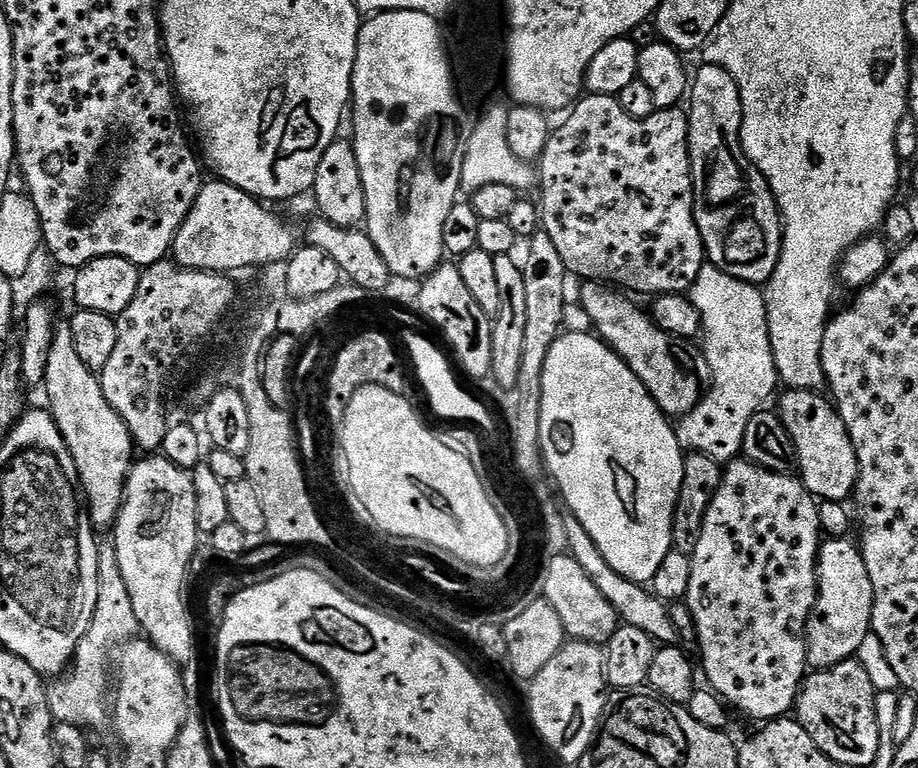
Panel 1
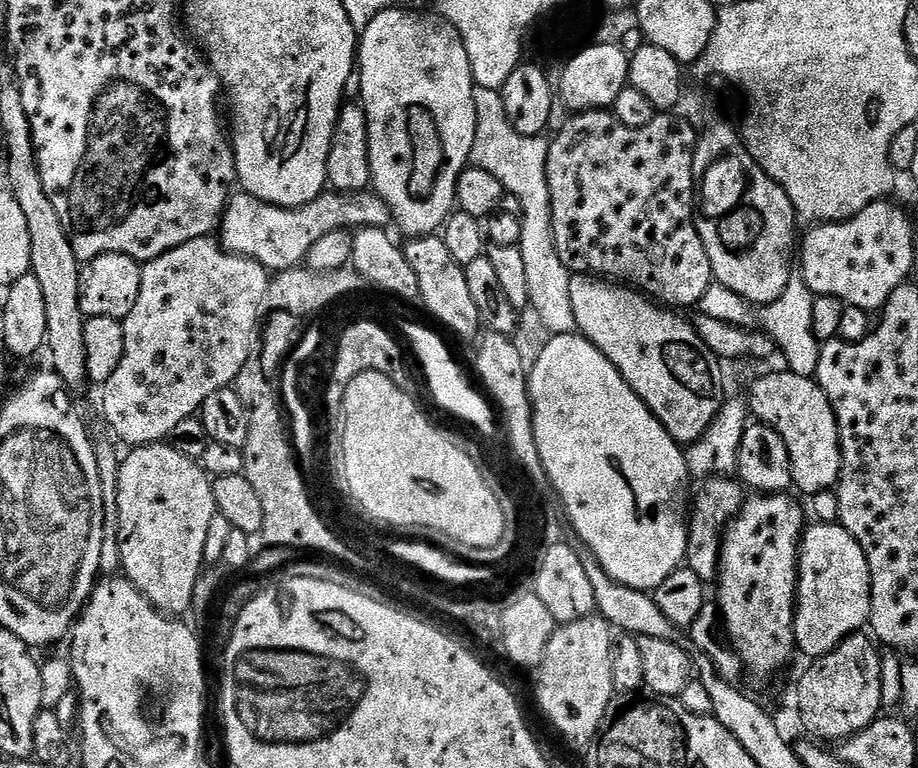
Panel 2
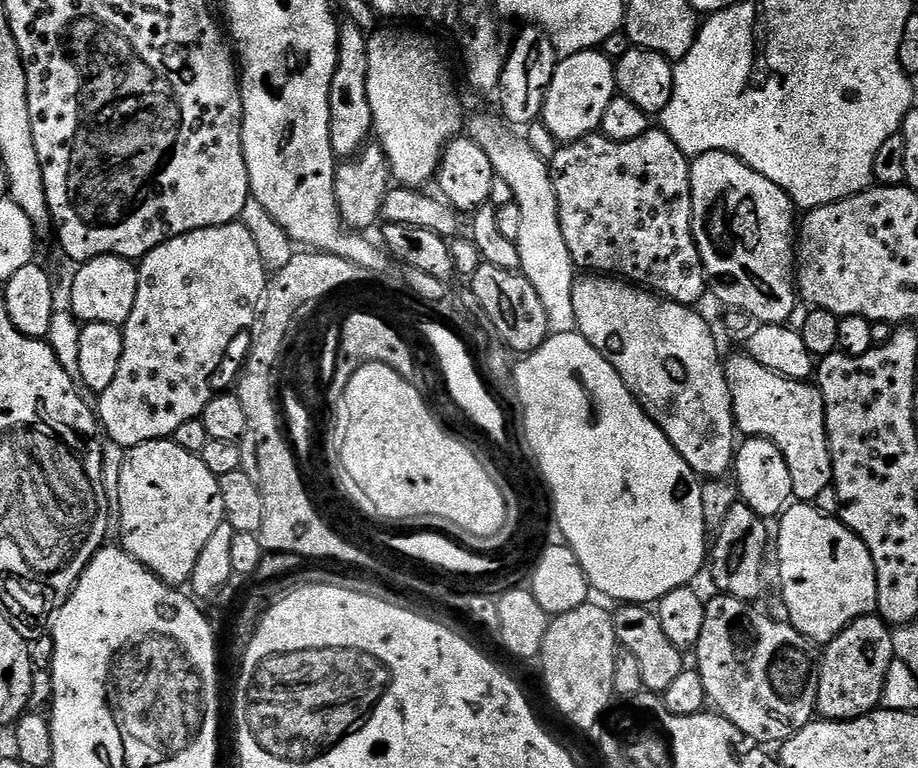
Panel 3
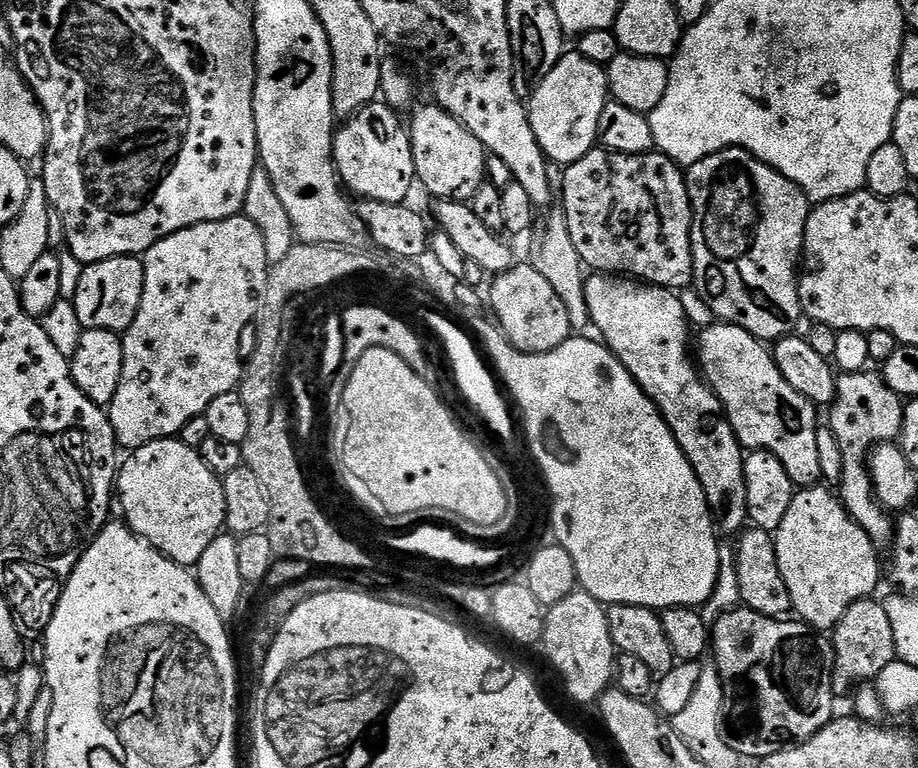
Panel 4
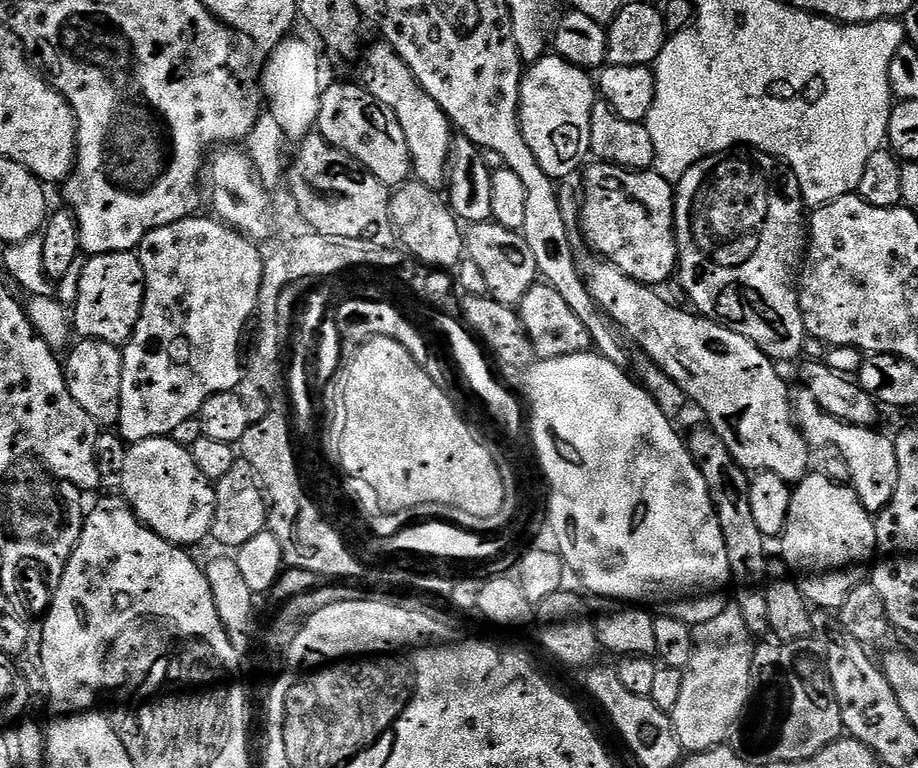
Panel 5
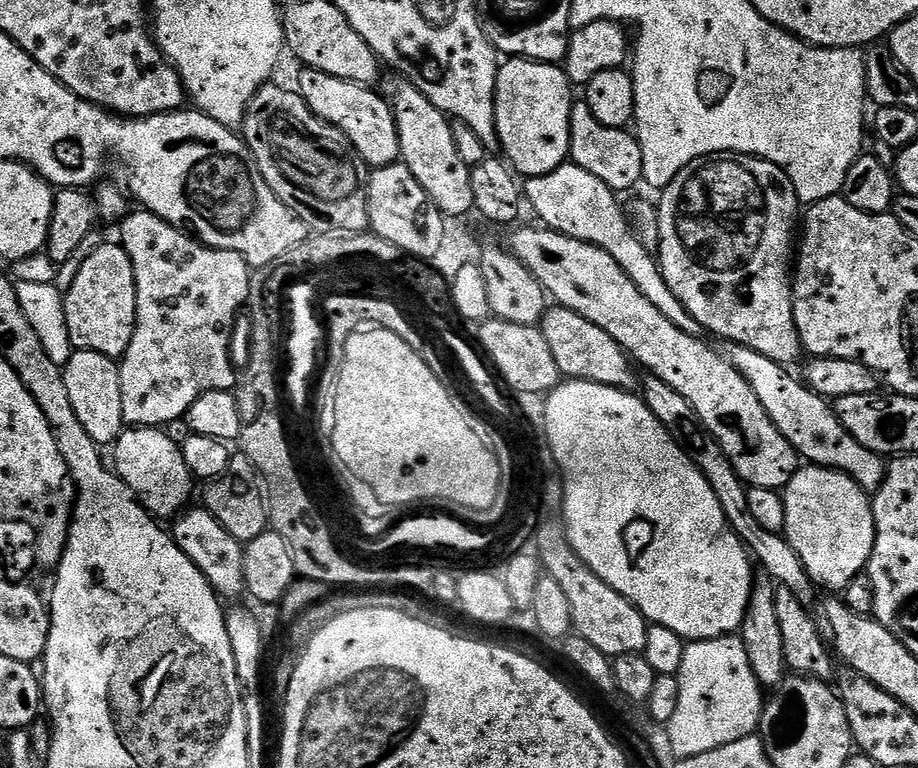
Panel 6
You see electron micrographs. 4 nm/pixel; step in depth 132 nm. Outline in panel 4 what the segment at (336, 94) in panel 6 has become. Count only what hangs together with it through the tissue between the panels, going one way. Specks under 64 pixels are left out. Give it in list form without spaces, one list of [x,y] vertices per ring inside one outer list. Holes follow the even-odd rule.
[[[373,102],[347,117],[341,128],[339,125],[332,142],[332,159],[336,162],[336,175],[341,185],[353,197],[403,204],[409,199],[412,187],[417,187],[412,137],[400,116],[401,113],[389,104]]]

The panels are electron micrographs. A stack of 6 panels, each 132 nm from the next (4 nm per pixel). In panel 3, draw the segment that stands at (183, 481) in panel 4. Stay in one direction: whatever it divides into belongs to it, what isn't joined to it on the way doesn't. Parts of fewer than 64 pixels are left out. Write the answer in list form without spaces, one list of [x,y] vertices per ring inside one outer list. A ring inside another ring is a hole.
[[[170,438],[151,440],[127,449],[122,474],[118,478],[118,498],[119,547],[142,562],[142,566],[150,569],[162,582],[173,586],[187,585],[194,574],[194,566],[198,563],[198,554],[202,554],[210,534],[214,534],[214,530],[225,523],[220,477],[206,470],[199,455],[182,450],[182,446],[175,444]]]

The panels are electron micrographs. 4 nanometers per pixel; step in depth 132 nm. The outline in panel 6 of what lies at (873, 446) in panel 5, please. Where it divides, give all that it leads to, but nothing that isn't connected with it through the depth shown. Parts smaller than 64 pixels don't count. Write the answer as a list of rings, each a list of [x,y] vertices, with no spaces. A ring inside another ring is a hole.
[[[726,340],[719,345],[718,351],[740,371],[746,382],[750,382],[754,394],[758,394],[758,402],[762,402],[762,410],[766,410],[770,422],[774,422],[782,438],[790,442],[801,461],[817,468],[845,472],[862,491],[869,494],[879,490],[886,471],[885,457],[879,456],[874,450],[866,450],[862,442],[855,440],[846,426],[842,426],[829,401],[812,391],[803,379],[796,377],[795,380],[785,365],[766,358],[766,354],[758,354],[758,350],[750,350]]]

